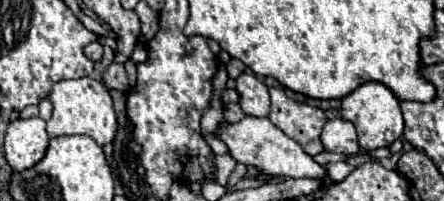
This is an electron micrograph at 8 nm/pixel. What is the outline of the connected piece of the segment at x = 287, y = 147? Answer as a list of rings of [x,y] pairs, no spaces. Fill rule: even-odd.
[[[247,115],[247,117],[243,117],[243,119],[237,121],[237,123],[223,123],[223,125],[219,125],[215,133],[217,133],[217,137],[229,147],[229,155],[231,155],[235,161],[239,161],[239,163],[243,163],[243,165],[253,165],[253,167],[261,169],[261,173],[269,173],[269,175],[277,175],[277,177],[293,177],[293,179],[297,179],[297,177],[315,177],[315,179],[325,177],[327,183],[331,183],[329,177],[327,177],[325,167],[317,165],[317,163],[313,161],[313,157],[307,155],[307,153],[301,149],[299,143],[295,143],[293,139],[289,139],[289,137],[287,137],[281,129],[277,129],[267,117],[259,119],[259,117],[249,117],[249,115]]]

